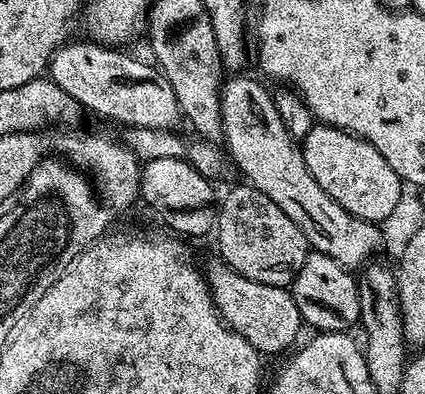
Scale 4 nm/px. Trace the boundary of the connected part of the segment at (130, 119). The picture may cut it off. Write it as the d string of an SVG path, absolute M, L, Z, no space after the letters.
M86 42L87 44L67 44L64 43L62 46L55 49L51 53L51 59L49 61L49 78L57 86L61 86L61 90L65 90L65 94L69 94L71 98L76 100L84 109L87 108L91 112L96 112L99 116L104 116L107 120L116 120L117 123L123 124L127 128L169 128L174 129L175 123L180 123L181 113L179 111L179 103L177 98L173 94L173 86L169 86L169 82L163 77L162 72L159 71L158 67L154 63L148 62L146 64L143 60L138 60L135 56L130 56L129 53L123 52L127 50L120 50L115 46L104 46L98 42Z

